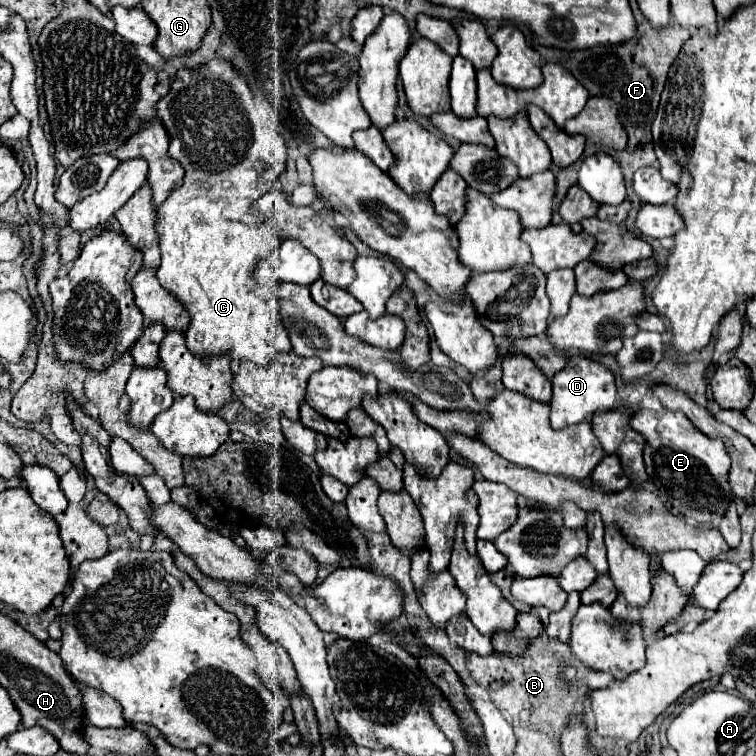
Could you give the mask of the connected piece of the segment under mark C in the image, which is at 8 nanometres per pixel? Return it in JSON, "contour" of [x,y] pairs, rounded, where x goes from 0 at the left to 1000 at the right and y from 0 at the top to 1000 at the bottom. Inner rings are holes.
{"contour":[[[282,77],[261,90],[237,90],[224,114],[224,124],[208,135],[205,153],[216,161],[224,177],[221,204],[242,217],[245,230],[242,243],[229,249],[218,267],[208,275],[205,288],[213,352],[210,357],[187,352],[176,365],[173,381],[179,402],[194,426],[216,426],[218,434],[234,437],[247,437],[250,431],[247,458],[258,471],[303,466],[308,476],[335,476],[340,484],[356,484],[364,468],[358,455],[358,439],[364,431],[351,389],[340,376],[337,352],[345,344],[353,344],[372,325],[372,315],[366,312],[361,291],[340,280],[335,267],[364,243],[364,220],[374,225],[380,206],[377,185],[361,164],[351,164],[345,159],[327,103],[298,77]]]}

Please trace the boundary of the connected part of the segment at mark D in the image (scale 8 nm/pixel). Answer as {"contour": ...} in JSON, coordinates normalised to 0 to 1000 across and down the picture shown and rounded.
{"contour":[[[763,468],[755,471],[745,489],[739,489],[731,500],[731,526],[726,532],[729,537],[729,563],[731,566],[747,566],[753,561],[766,561],[771,556],[779,556],[782,548],[790,542],[808,542],[816,537],[816,516],[813,516],[813,497],[806,487],[798,481]]]}

